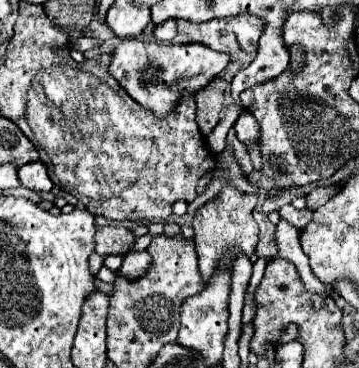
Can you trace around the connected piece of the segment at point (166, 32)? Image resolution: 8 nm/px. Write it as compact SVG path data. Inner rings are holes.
M171 19L171 21L165 21L165 23L161 23L161 25L155 25L153 35L155 35L159 41L171 41L171 39L177 35L177 23Z

